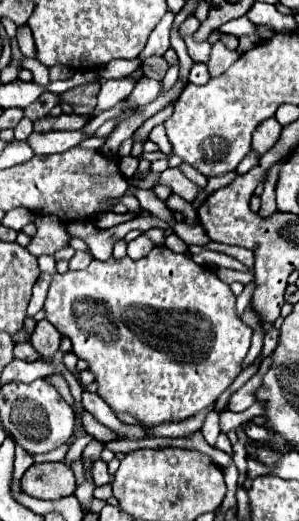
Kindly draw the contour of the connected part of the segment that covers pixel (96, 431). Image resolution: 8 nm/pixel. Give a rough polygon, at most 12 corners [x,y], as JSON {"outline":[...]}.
{"outline":[[81,411],[77,421],[93,439],[107,443],[119,439],[91,413]]}

